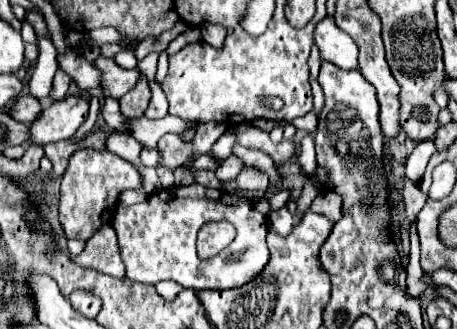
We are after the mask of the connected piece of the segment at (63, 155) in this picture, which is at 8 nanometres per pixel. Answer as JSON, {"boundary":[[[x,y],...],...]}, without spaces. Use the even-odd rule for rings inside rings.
{"boundary":[[[61,140],[61,142],[53,142],[53,144],[47,144],[45,146],[45,154],[49,154],[49,160],[53,162],[51,172],[47,174],[49,180],[61,178],[65,174],[67,160],[69,160],[69,156],[75,150],[77,150],[77,142],[73,142],[73,140]]]}

